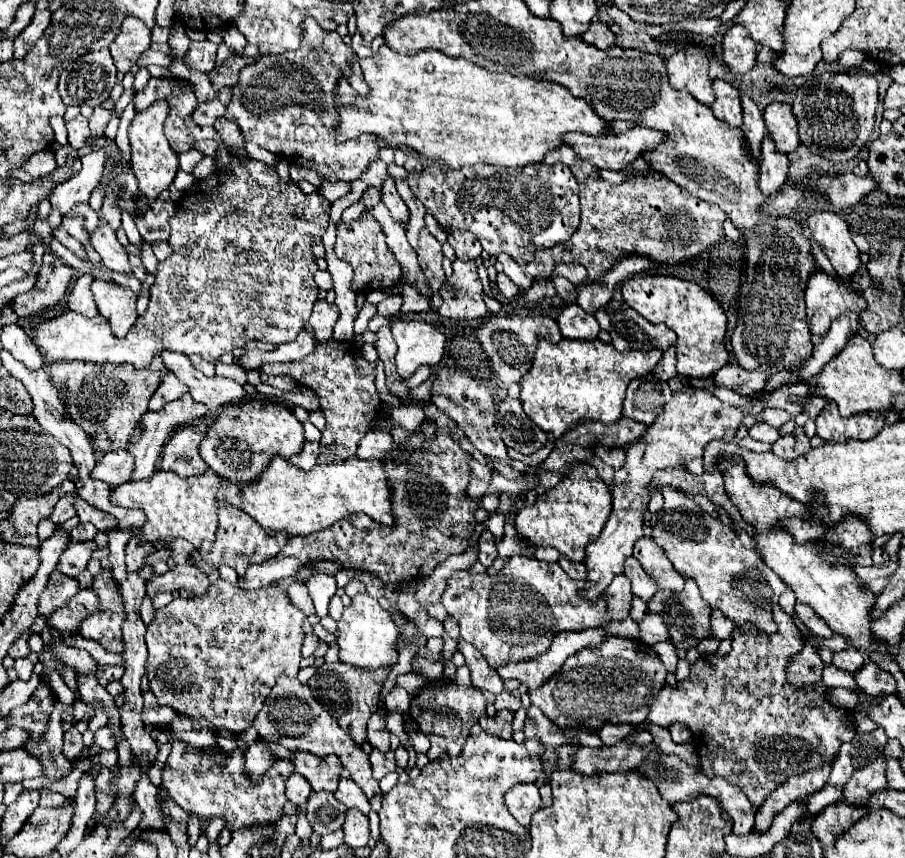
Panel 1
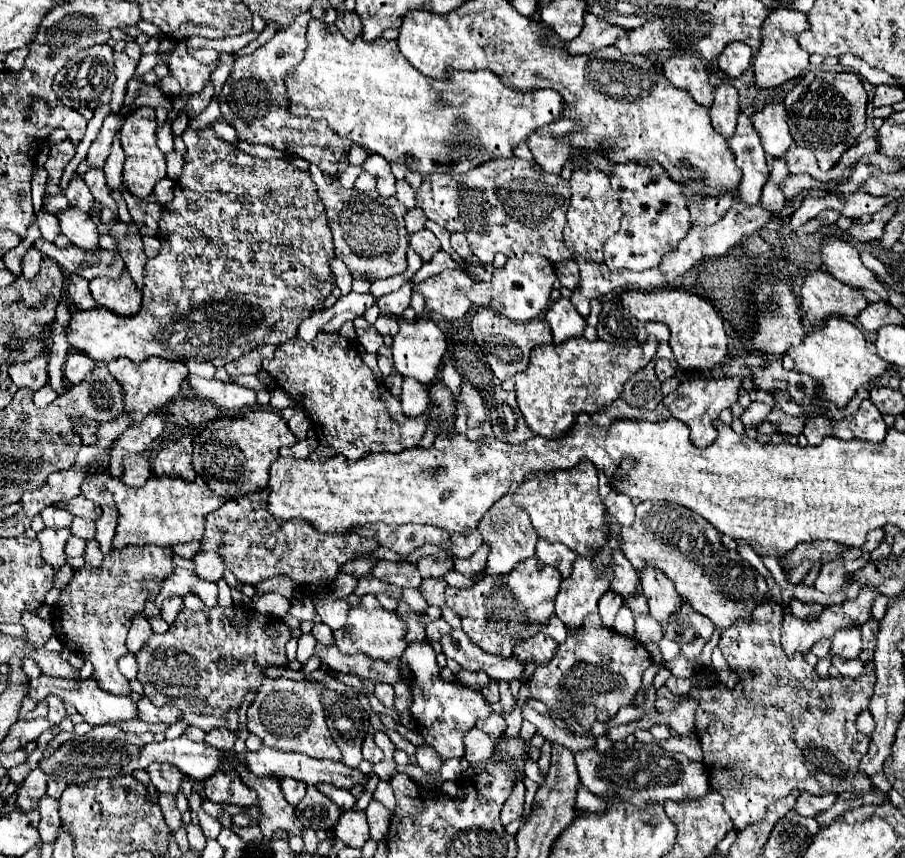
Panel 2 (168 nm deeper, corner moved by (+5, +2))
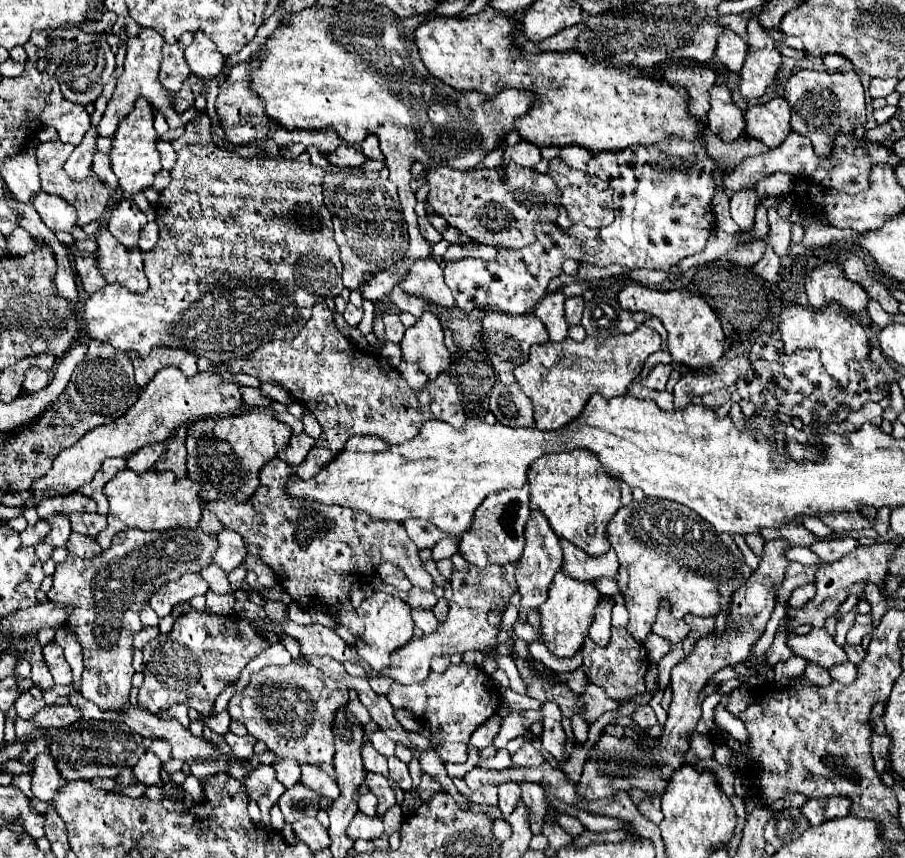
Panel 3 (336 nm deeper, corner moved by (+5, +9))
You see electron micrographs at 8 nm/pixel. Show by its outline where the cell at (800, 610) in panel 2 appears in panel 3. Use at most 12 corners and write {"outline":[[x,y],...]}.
{"outline":[[813,585],[795,589],[789,597],[791,607],[801,607],[815,597]]}

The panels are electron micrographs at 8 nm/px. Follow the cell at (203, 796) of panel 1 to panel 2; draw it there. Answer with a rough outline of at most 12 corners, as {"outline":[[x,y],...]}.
{"outline":[[171,764],[147,768],[159,792],[179,792],[185,774]]}

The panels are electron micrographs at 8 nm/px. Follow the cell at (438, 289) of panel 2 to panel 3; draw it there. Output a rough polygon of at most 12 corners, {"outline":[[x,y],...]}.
{"outline":[[433,257],[417,261],[399,283],[409,295],[451,309],[453,293]]}

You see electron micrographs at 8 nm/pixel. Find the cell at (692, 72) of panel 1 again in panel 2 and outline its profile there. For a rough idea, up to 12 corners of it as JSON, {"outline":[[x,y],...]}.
{"outline":[[673,56],[663,72],[697,104],[711,106],[713,86],[697,56]]}

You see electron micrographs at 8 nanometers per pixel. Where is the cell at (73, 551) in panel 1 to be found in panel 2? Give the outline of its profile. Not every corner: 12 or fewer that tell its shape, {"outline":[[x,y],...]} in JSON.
{"outline":[[45,528],[37,534],[41,556],[59,570],[69,528]]}

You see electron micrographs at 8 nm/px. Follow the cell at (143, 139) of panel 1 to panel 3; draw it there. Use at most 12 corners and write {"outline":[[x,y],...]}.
{"outline":[[143,97],[119,121],[113,173],[127,195],[161,169],[153,107]]}

